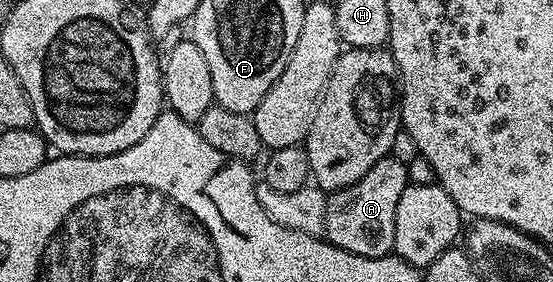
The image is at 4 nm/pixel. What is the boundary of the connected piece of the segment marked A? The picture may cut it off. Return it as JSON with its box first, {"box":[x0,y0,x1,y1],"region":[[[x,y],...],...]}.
{"box":[324,157,408,259],"region":[[[385,157],[379,159],[354,185],[328,195],[324,235],[338,249],[346,249],[362,257],[380,259],[394,251],[394,217],[398,213],[398,197],[408,188],[408,164]]]}

